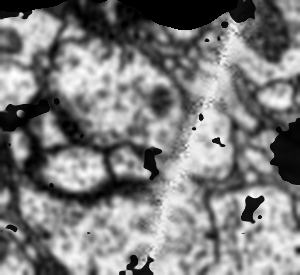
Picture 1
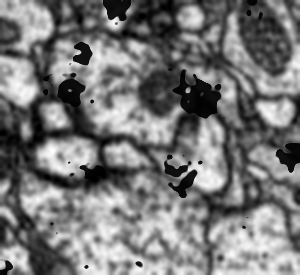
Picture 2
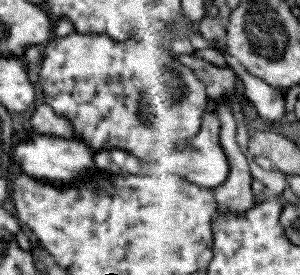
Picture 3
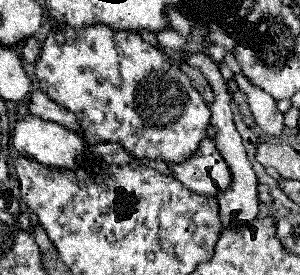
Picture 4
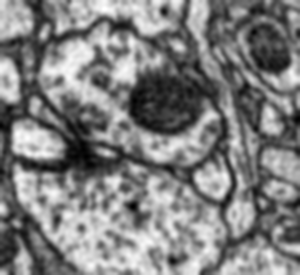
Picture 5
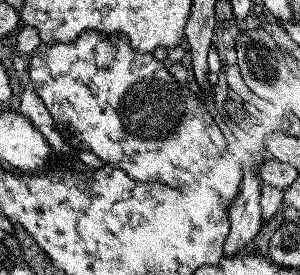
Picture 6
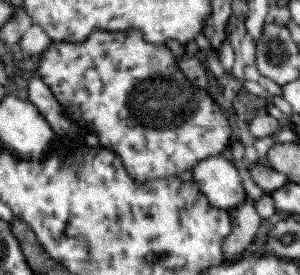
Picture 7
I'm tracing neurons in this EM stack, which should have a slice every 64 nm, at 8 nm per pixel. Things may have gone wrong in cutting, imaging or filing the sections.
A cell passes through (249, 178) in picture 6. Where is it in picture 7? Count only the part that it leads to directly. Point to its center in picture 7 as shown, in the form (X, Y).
(246, 222)

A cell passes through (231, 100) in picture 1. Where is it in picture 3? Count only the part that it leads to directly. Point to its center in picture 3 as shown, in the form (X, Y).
(220, 80)

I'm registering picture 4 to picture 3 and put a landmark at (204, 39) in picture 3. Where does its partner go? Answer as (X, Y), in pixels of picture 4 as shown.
(205, 46)

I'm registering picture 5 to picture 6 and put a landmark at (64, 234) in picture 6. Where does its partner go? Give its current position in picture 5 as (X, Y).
(69, 224)

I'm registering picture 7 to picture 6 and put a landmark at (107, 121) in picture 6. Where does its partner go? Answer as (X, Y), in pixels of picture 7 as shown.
(115, 104)

